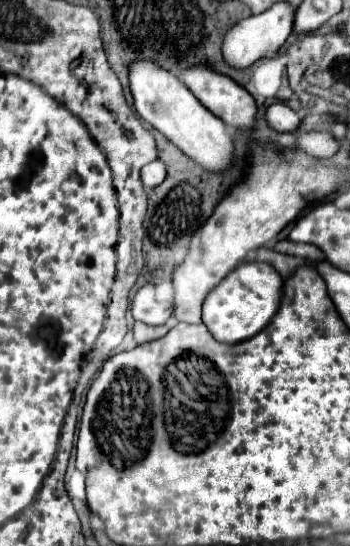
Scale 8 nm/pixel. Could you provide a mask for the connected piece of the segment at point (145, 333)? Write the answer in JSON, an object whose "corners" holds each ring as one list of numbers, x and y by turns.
{"corners":[[135,322,133,326,133,338,137,344,145,344,149,340,159,340,163,338,165,334,169,332,167,326,147,326,147,324,141,324,141,322]]}

